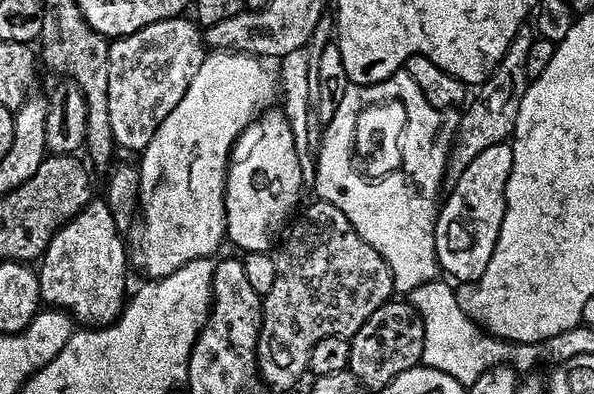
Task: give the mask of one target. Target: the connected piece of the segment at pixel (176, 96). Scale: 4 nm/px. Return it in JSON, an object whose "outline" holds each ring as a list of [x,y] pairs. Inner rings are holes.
{"outline":[[[178,16],[164,18],[155,24],[147,24],[147,28],[139,28],[139,32],[125,34],[121,38],[110,41],[109,63],[107,64],[107,113],[111,116],[111,132],[114,143],[125,150],[140,152],[147,144],[151,144],[151,136],[167,120],[171,108],[183,100],[183,92],[187,92],[187,84],[199,72],[199,64],[203,64],[207,53],[203,30],[192,17]]]}

